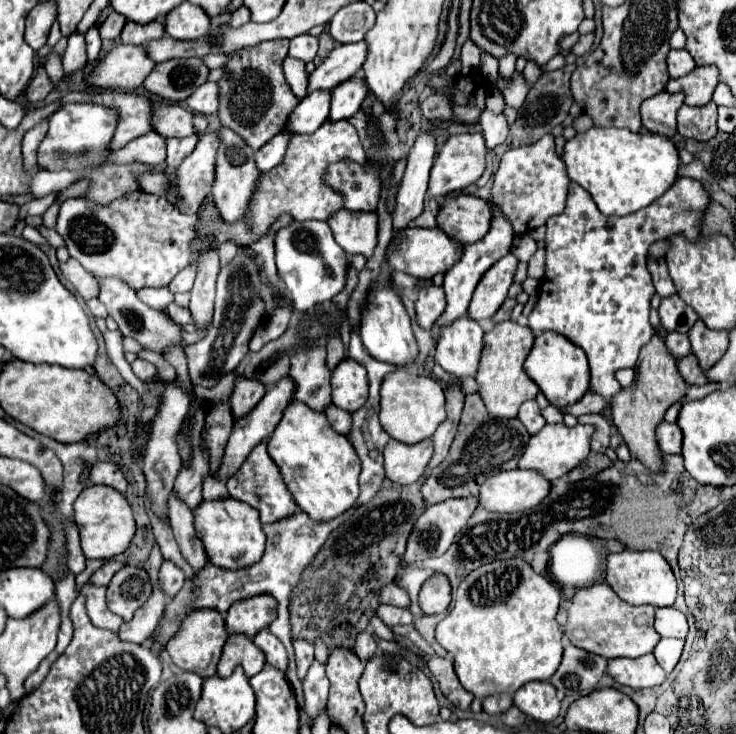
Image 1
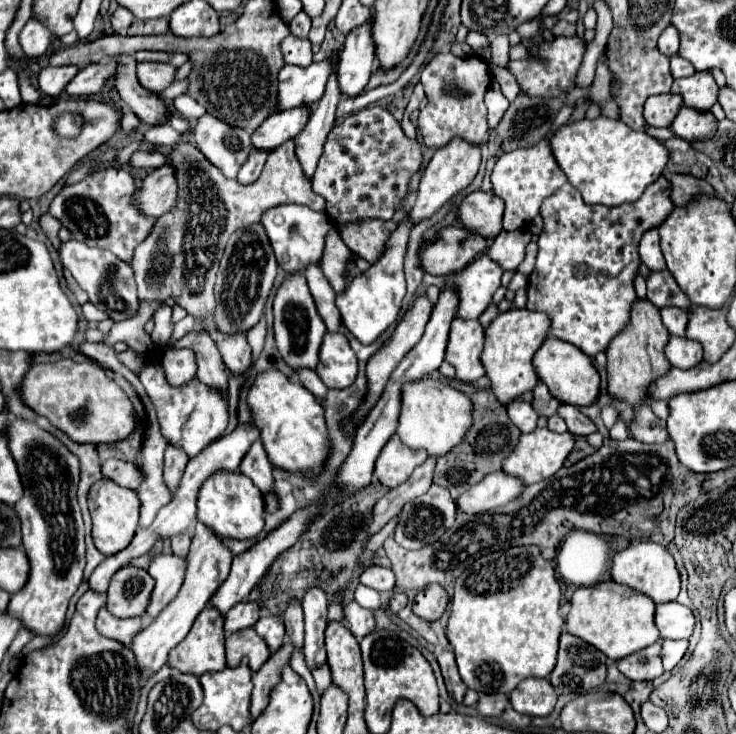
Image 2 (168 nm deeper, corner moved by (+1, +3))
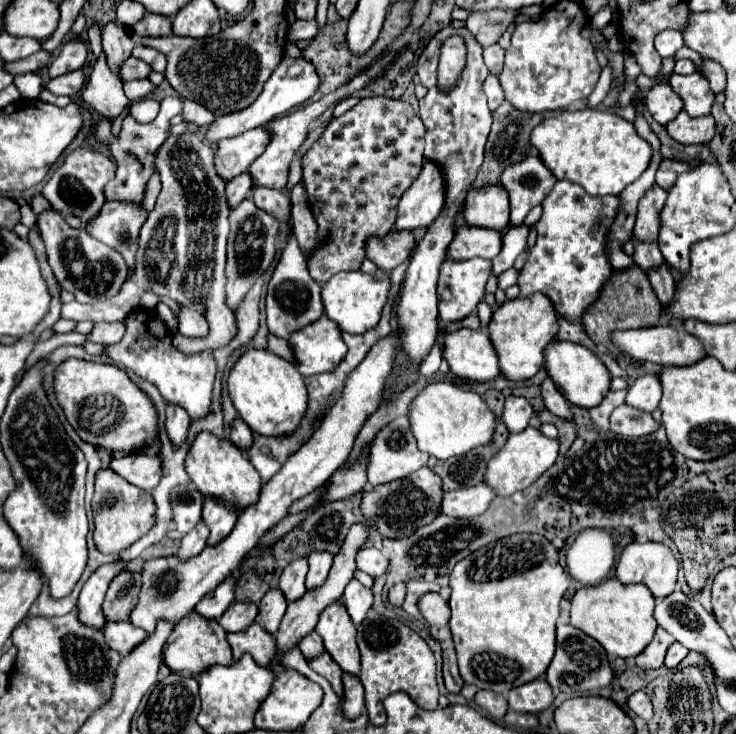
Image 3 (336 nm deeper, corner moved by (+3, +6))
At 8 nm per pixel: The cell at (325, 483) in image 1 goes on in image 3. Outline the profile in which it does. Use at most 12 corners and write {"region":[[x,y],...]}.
{"region":[[246,350],[228,374],[238,416],[292,434],[308,406],[294,362]]}

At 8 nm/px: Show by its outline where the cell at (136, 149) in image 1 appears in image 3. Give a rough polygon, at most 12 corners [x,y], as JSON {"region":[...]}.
{"region":[[106,54],[96,60],[82,100],[115,119],[130,102]]}

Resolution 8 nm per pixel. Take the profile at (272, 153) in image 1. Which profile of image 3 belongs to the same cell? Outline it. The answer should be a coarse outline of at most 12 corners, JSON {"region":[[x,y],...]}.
{"region":[[250,174],[226,184],[230,210],[246,198],[252,188]]}

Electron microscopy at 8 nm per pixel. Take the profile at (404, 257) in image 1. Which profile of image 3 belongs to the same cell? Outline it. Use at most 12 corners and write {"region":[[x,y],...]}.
{"region":[[460,226],[448,258],[492,260],[502,250],[502,234]]}

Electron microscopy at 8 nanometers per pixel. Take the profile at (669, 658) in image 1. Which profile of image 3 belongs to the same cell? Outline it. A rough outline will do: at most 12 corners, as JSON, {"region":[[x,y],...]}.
{"region":[[678,642],[668,648],[666,666],[676,668],[686,658],[688,650]]}

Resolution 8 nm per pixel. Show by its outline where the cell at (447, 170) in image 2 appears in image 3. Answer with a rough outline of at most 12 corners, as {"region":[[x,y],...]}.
{"region":[[426,162],[402,194],[396,230],[426,228],[444,206],[444,176]]}

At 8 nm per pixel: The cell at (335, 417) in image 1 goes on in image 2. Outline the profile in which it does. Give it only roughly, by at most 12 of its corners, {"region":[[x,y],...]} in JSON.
{"region":[[298,371],[298,381],[320,401],[328,387],[314,371]]}

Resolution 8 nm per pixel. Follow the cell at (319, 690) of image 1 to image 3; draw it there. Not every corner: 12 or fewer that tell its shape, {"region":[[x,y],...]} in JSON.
{"region":[[314,550],[308,556],[306,588],[324,584],[334,554]]}

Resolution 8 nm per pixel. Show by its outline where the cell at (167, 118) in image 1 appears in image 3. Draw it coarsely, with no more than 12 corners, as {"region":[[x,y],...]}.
{"region":[[108,22],[102,28],[102,50],[108,66],[130,56],[134,40],[124,26]]}

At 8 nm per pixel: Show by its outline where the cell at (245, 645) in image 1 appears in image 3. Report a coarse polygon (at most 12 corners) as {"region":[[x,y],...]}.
{"region":[[252,624],[228,634],[234,660],[250,652],[260,666],[276,658],[276,636]]}

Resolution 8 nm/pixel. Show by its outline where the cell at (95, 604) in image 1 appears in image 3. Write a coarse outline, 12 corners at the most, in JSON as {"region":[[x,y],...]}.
{"region":[[106,622],[106,644],[128,656],[148,634],[130,622]]}

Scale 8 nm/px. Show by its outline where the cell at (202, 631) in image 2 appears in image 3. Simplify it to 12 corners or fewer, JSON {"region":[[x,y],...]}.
{"region":[[192,612],[174,626],[164,662],[198,678],[230,666],[232,650],[216,620]]}

